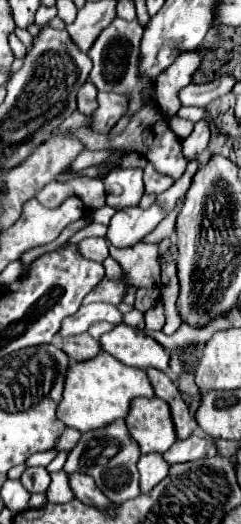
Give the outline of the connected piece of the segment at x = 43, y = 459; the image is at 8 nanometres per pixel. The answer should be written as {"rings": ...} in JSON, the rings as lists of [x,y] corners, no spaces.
{"rings":[[[57,449],[37,453],[37,455],[33,455],[31,459],[27,459],[27,465],[29,465],[29,467],[33,467],[33,465],[43,465],[43,467],[47,467],[47,465],[51,463],[51,459],[55,459],[55,457],[57,457],[57,453],[59,453]]]}

